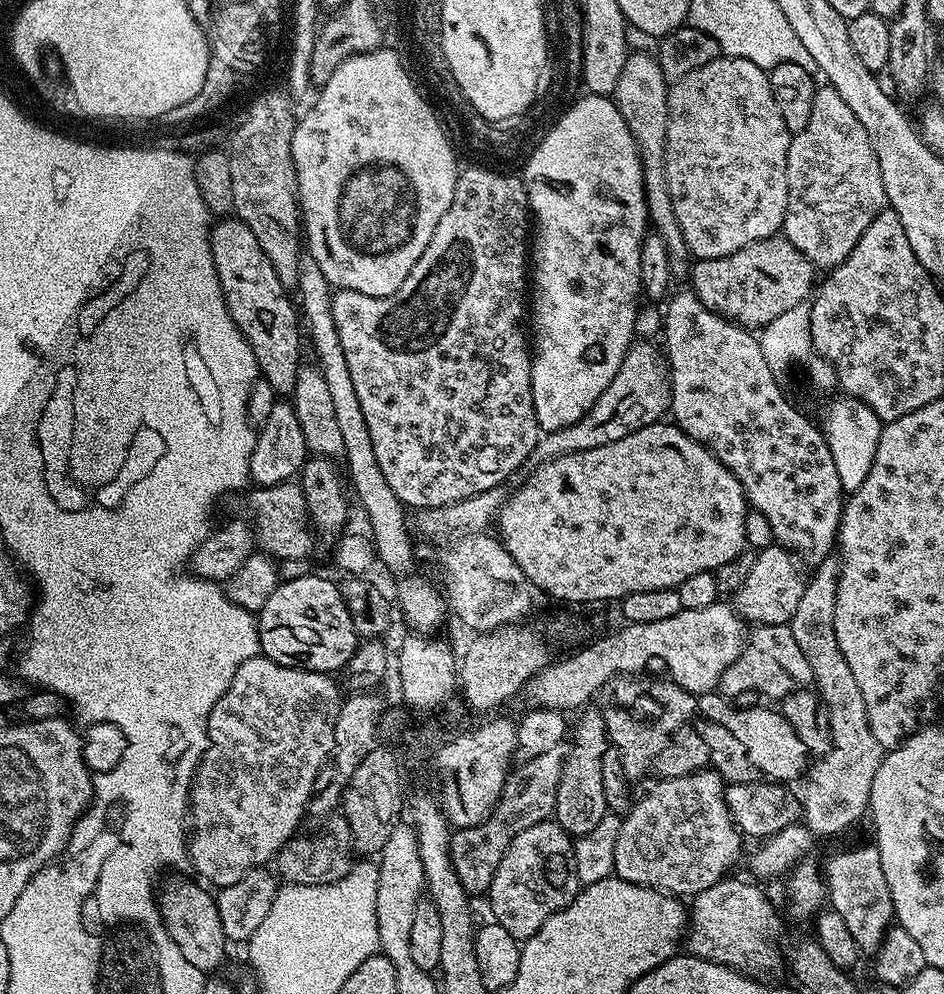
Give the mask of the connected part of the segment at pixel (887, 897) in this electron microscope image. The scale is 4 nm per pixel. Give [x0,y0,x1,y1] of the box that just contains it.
[822,843,894,954]

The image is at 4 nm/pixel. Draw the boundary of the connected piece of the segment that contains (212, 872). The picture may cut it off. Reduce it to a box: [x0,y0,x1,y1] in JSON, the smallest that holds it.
[186,654,342,889]

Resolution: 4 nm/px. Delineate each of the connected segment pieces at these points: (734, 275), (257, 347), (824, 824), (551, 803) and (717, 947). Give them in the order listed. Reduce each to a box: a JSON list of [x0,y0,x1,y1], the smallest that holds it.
[[690,234,816,330],[210,218,302,394],[790,555,882,838],[450,746,566,894],[686,878,786,978]]

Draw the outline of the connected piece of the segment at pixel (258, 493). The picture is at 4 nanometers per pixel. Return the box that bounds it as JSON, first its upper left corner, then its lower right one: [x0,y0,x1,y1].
[248,482,314,562]

